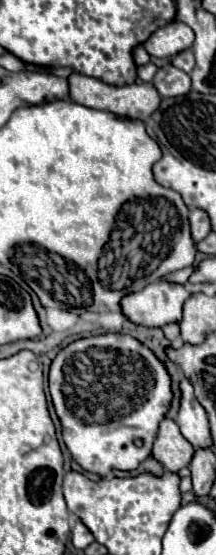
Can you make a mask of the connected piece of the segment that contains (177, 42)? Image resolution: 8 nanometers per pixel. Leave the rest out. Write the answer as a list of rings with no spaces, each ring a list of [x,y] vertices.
[[[173,21],[171,25],[155,31],[147,41],[145,49],[151,57],[175,57],[177,53],[193,47],[193,29],[181,21]]]

